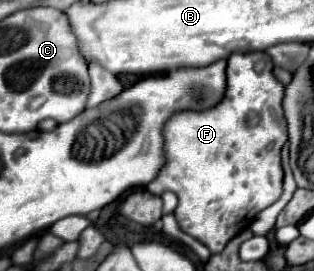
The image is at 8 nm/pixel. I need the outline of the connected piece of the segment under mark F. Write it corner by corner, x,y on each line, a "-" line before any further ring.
265,52
233,54
227,70
227,94
221,104
205,112
177,112
167,122
165,154
167,164
159,176
147,186
154,195
171,190
179,198
175,218
179,228
203,242
211,254
223,252
225,244
235,238
263,208
271,206
283,192
283,170
281,170
281,148
287,142
287,124
283,118
283,90
285,86
273,74
273,62

